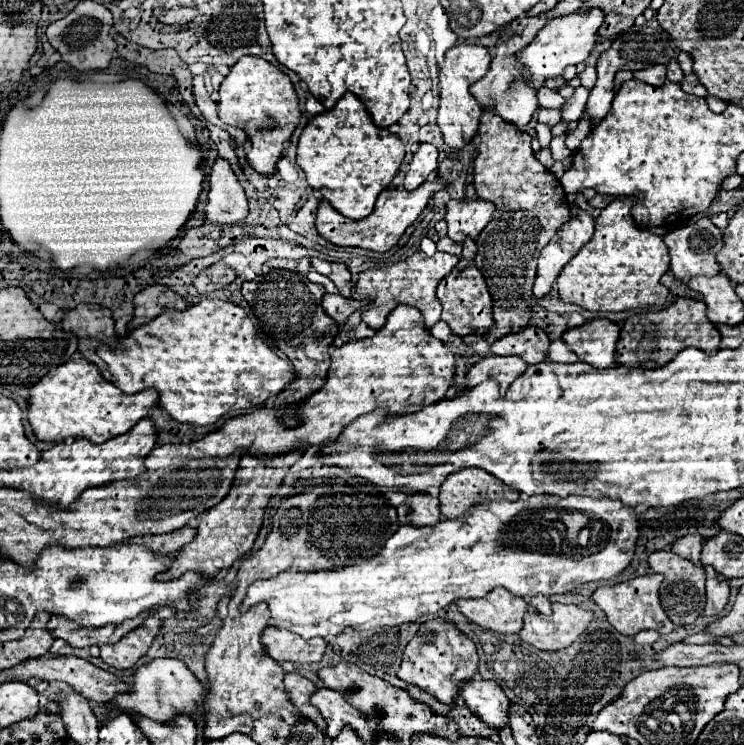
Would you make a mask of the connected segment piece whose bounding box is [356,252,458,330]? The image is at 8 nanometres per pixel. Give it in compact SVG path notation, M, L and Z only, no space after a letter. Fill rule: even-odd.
M416 252L410 258L396 262L388 268L372 268L372 270L360 272L356 292L368 298L368 310L364 310L362 320L370 328L380 330L386 322L386 316L394 310L394 306L410 304L422 312L426 326L432 328L440 320L440 312L442 312L442 306L436 298L436 286L446 274L452 272L456 264L458 264L458 256L452 256L446 252L436 252L436 258L430 258L424 252Z

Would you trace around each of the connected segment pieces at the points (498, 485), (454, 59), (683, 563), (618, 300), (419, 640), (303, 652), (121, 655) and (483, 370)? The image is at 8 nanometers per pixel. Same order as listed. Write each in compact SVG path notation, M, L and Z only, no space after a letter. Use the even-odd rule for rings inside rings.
M466 468L450 474L440 486L440 512L446 518L456 518L464 510L484 500L518 500L518 490L512 490L492 474L476 468Z
M460 44L454 46L452 50L448 50L448 54L444 56L444 62L440 66L440 108L438 108L438 126L444 134L444 142L450 148L462 150L478 132L478 124L480 124L480 116L482 116L482 106L476 102L476 98L472 98L470 94L470 86L474 82L478 82L480 78L484 78L484 74L490 68L490 52L484 46L476 46L476 44Z
M658 550L658 552L650 554L648 564L654 572L664 576L664 582L662 582L662 588L660 588L660 602L662 602L662 608L664 608L666 616L678 626L694 624L694 620L698 616L702 616L704 604L706 604L706 596L704 596L706 572L704 572L704 568L676 556L670 550Z
M616 198L610 202L600 216L596 218L596 230L592 240L582 246L582 250L562 268L558 274L558 294L564 302L578 304L584 310L592 312L622 312L622 310L632 310L632 308L642 308L642 306L662 306L666 304L668 298L668 288L660 284L660 276L668 272L668 248L664 246L660 236L650 234L648 230L640 230L634 226L630 210L634 206L634 198Z
M432 618L428 622L422 622L416 636L408 642L400 662L398 678L418 686L420 690L426 690L444 704L454 704L460 684L472 680L476 672L478 672L478 652L474 642L468 636L464 636L452 622Z
M268 626L260 638L264 644L264 652L276 662L320 662L326 650L326 642L322 638L302 640L298 634L292 634L290 630L276 630L274 626Z
M148 616L144 624L132 632L128 632L120 642L112 646L102 646L100 648L100 658L118 670L132 668L150 648L152 640L160 632L162 620L158 616Z
M486 356L482 358L478 364L474 364L466 376L466 386L472 388L484 380L496 380L500 382L502 390L506 390L508 384L514 382L514 378L518 378L520 374L524 374L524 370L528 368L528 364L520 358L520 356Z

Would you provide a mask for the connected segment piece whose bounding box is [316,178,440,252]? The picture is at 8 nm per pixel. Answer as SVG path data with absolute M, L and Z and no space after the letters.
M436 178L434 182L424 182L422 186L418 186L412 192L408 192L408 190L384 190L376 200L374 212L362 220L350 220L350 218L342 216L338 210L334 210L330 202L322 200L318 206L318 214L316 214L316 232L326 242L330 242L334 246L356 246L356 248L366 248L366 250L374 250L374 252L388 252L398 242L398 238L404 234L404 230L426 208L430 196L438 188L440 188L440 180Z

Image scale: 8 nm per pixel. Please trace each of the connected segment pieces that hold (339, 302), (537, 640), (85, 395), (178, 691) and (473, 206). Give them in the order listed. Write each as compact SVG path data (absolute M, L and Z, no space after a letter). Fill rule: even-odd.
M324 294L322 308L336 322L346 322L352 312L356 312L358 308L362 308L362 302L352 300L352 298L344 298L340 294Z
M552 604L550 616L538 612L528 612L524 616L520 638L540 650L562 650L588 628L592 618L592 612L574 604Z
M86 358L58 366L40 378L40 382L28 392L28 422L34 436L44 442L62 442L68 436L106 442L108 438L128 432L140 418L148 416L148 410L156 406L158 398L156 390L144 390L138 394L120 392L112 382L104 380L98 368Z
M156 658L150 664L144 664L134 674L134 682L130 684L130 692L116 696L112 707L122 711L132 710L148 716L158 722L166 722L176 714L192 714L198 708L198 698L204 696L202 684L196 676L186 668L182 660L176 658Z
M480 198L476 200L452 200L446 208L448 238L462 242L466 236L476 238L484 226L492 220L494 206Z

